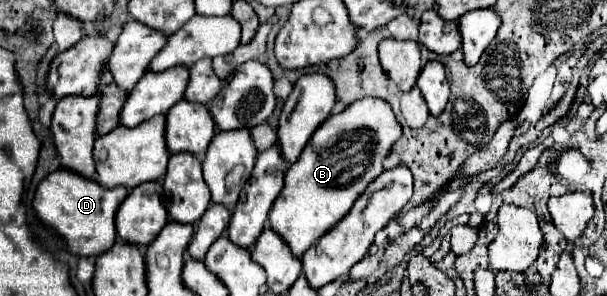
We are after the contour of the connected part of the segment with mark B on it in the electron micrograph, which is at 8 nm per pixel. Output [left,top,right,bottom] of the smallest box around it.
[269,98,401,256]

